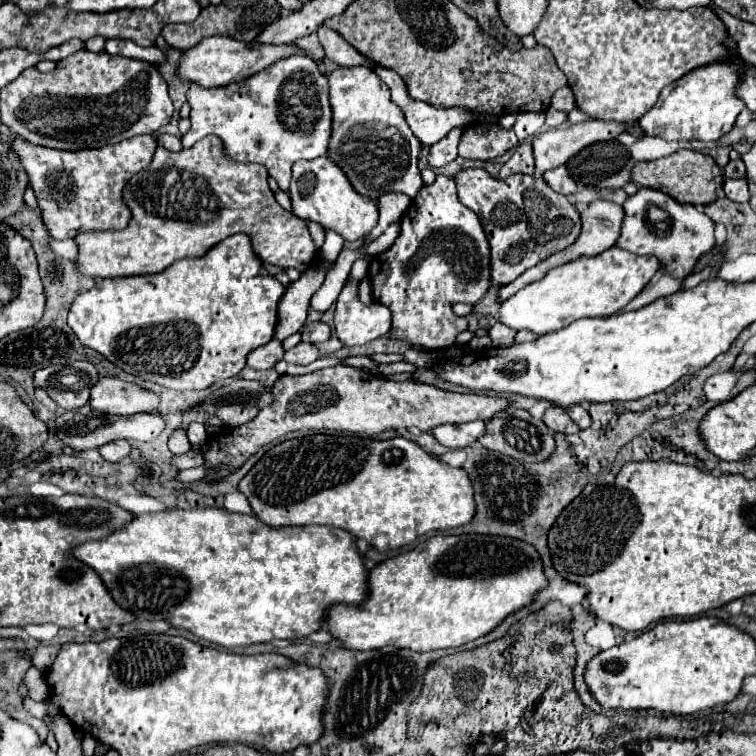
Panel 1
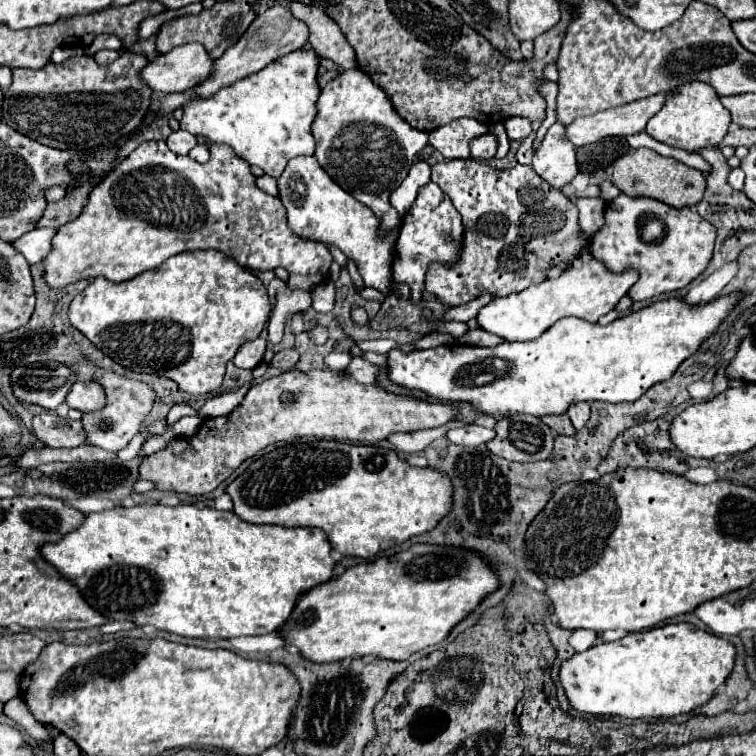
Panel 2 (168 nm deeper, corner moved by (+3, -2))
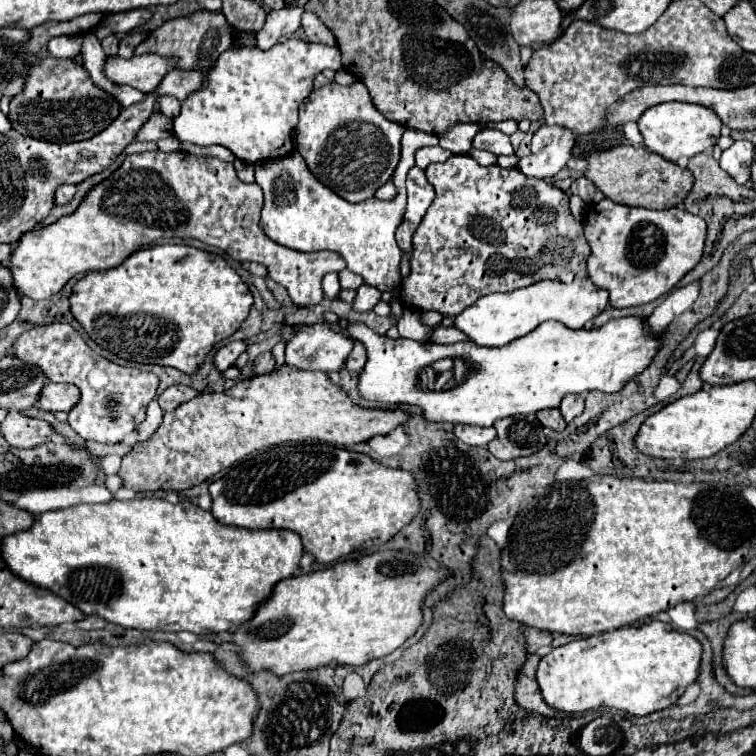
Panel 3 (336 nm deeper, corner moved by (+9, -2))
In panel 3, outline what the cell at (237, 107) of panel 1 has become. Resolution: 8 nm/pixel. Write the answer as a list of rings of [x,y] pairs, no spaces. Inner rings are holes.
[[[289,38],[283,44],[275,44],[269,50],[245,48],[245,50],[227,50],[209,72],[207,84],[195,96],[189,96],[181,104],[181,114],[173,120],[173,134],[181,142],[191,142],[201,148],[205,146],[225,146],[239,160],[249,164],[259,164],[267,160],[275,160],[289,154],[293,150],[293,130],[297,126],[297,108],[311,94],[313,78],[325,68],[339,70],[341,68],[341,52],[339,48],[311,44],[299,38]]]

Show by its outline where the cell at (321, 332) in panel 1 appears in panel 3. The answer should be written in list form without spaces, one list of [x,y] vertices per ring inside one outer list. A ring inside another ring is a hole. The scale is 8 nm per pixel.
[[[325,322],[311,324],[311,326],[301,326],[299,332],[293,332],[291,328],[283,330],[283,338],[285,338],[286,342],[285,363],[287,365],[300,370],[322,371],[327,374],[338,372],[341,366],[345,364],[347,354],[355,346],[355,342],[351,338],[347,338],[341,332],[331,330],[329,324],[325,324]],[[323,360],[325,360],[325,364],[323,364]]]

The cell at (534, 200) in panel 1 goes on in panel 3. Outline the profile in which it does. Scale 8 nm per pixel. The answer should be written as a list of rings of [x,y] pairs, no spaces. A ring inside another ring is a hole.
[[[469,154],[451,156],[443,164],[431,164],[425,174],[437,196],[413,236],[411,274],[403,278],[399,290],[405,306],[457,316],[485,294],[505,294],[541,280],[557,280],[565,270],[577,274],[585,268],[589,244],[583,236],[583,224],[573,218],[569,196],[553,184],[541,178],[529,178],[517,168],[481,166]]]

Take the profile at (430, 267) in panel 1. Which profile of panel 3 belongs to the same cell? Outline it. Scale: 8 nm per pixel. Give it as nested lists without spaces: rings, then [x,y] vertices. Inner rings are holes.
[[[413,166],[407,174],[407,212],[403,216],[401,226],[397,228],[397,244],[401,248],[401,252],[405,252],[409,258],[413,254],[413,234],[419,228],[425,212],[429,210],[431,202],[435,200],[435,190],[431,188],[431,184],[425,178],[425,172],[419,170],[417,166]]]

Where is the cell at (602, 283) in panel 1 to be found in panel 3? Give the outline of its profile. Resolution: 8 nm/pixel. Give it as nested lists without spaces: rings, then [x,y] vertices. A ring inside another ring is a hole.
[[[575,276],[571,284],[543,280],[509,294],[487,294],[479,298],[473,306],[455,316],[455,326],[479,346],[505,346],[521,336],[527,336],[547,320],[563,322],[569,328],[583,328],[591,318],[603,312],[607,304],[609,292],[597,288],[589,276]]]

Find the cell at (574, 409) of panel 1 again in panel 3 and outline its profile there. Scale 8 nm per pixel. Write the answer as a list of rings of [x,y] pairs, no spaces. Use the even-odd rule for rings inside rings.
[[[565,396],[559,406],[565,422],[571,422],[575,416],[579,416],[583,412],[583,408],[585,408],[585,402],[581,396]]]

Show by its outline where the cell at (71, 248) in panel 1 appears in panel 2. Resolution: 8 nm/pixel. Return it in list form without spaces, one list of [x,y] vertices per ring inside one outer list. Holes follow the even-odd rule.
[[[35,228],[33,232],[21,236],[13,248],[25,256],[29,264],[39,264],[49,252],[51,252],[51,238],[55,230],[53,228]]]

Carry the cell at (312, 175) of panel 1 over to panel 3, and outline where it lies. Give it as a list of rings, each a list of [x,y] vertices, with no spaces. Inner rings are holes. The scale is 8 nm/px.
[[[405,130],[401,138],[401,162],[395,170],[392,181],[399,188],[397,198],[383,202],[377,198],[351,204],[337,196],[333,190],[323,186],[307,168],[303,156],[295,150],[279,160],[263,162],[255,166],[255,182],[263,188],[265,206],[261,212],[261,228],[269,238],[275,238],[279,244],[299,250],[335,250],[339,252],[347,268],[359,274],[365,284],[377,288],[379,292],[391,292],[399,300],[401,286],[401,250],[395,242],[395,230],[405,214],[405,176],[415,164],[415,152],[423,146],[435,146],[439,138],[435,134]]]

